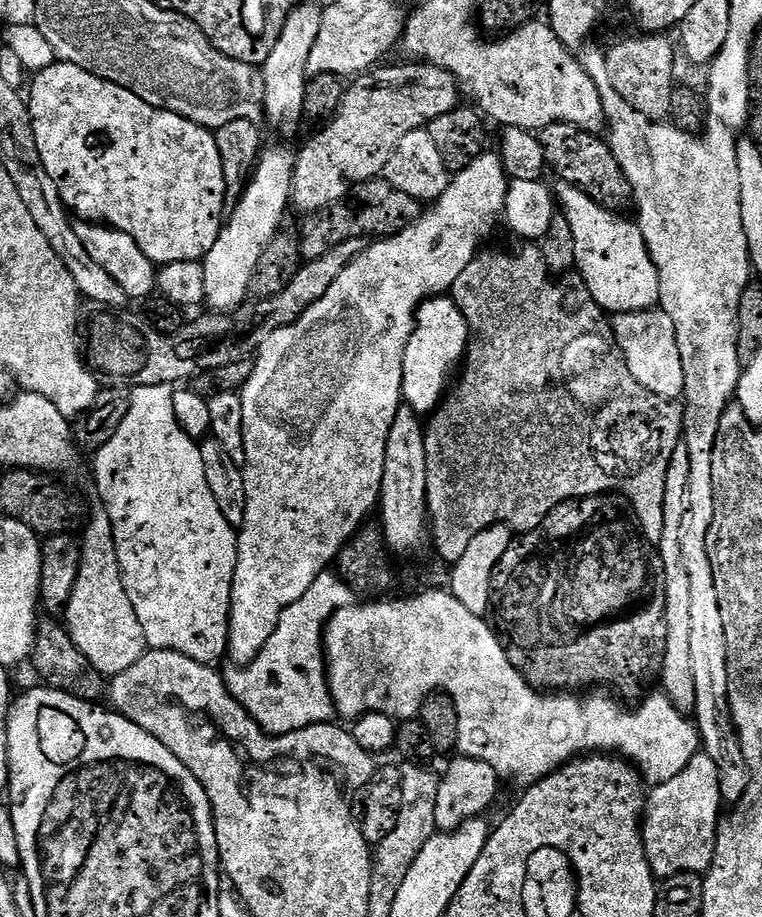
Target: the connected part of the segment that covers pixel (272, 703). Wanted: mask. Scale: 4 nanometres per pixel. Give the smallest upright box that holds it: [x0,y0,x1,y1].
[226,570,354,736]

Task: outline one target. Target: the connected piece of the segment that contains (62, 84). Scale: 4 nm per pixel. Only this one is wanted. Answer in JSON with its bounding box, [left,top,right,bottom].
[28,62,228,266]

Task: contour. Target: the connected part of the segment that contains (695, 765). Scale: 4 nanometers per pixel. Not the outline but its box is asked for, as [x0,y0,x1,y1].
[642,754,722,878]

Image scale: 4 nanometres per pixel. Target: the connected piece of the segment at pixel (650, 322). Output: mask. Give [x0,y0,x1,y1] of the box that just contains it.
[614,308,686,402]

